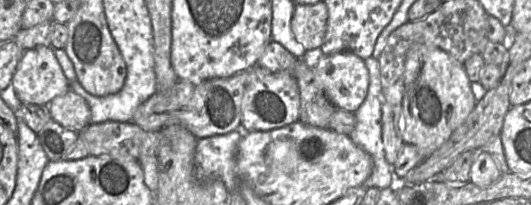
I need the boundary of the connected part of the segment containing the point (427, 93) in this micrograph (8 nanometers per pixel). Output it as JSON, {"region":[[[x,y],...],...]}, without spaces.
{"region":[[[421,44],[407,52],[400,130],[404,143],[417,146],[423,159],[440,148],[475,108],[473,94],[464,64],[447,52]]]}

